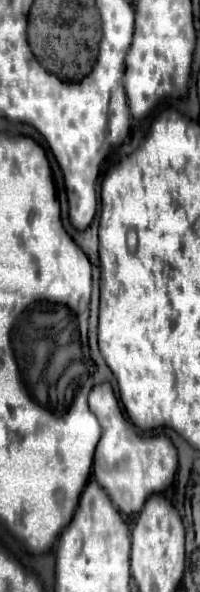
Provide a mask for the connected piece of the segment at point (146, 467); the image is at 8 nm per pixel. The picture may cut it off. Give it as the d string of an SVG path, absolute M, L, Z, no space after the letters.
M110 384L94 386L88 398L88 404L102 426L102 438L94 454L96 482L106 490L106 494L112 498L114 506L122 514L134 514L142 508L142 504L150 494L164 492L172 484L178 468L176 448L172 440L164 434L150 436L150 440L140 436L132 428L132 424L124 418Z

